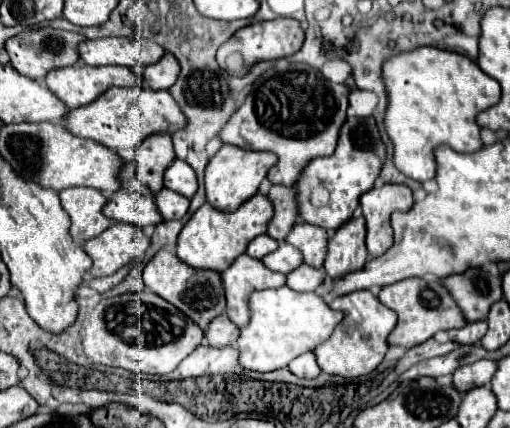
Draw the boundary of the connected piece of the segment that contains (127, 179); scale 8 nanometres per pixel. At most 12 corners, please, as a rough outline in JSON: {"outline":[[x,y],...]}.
{"outline":[[124,168],[104,216],[140,228],[164,222],[154,194]]}

